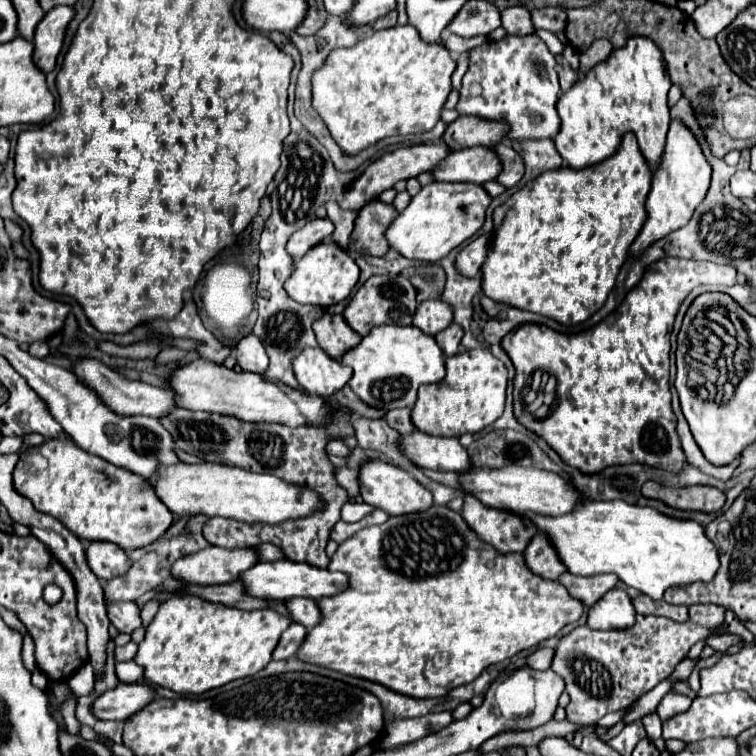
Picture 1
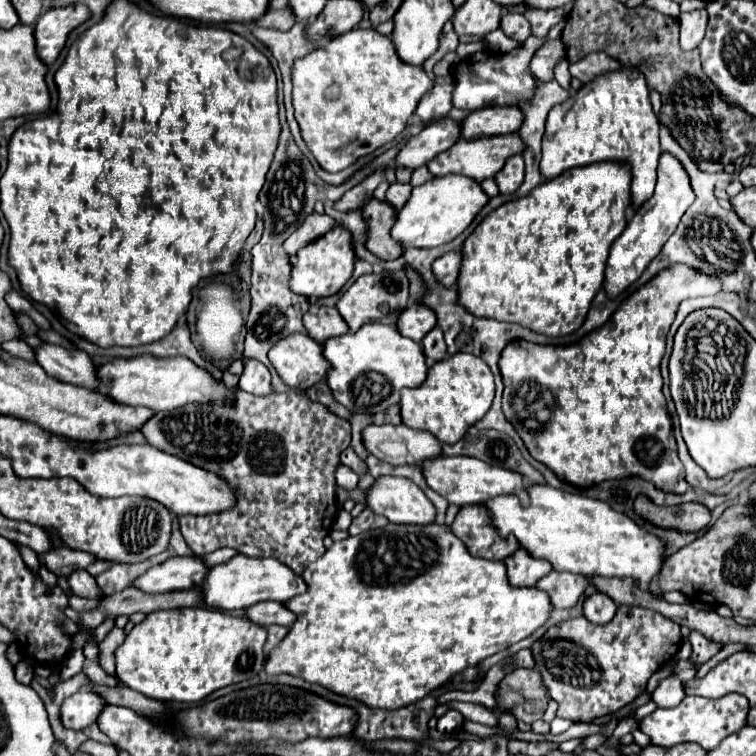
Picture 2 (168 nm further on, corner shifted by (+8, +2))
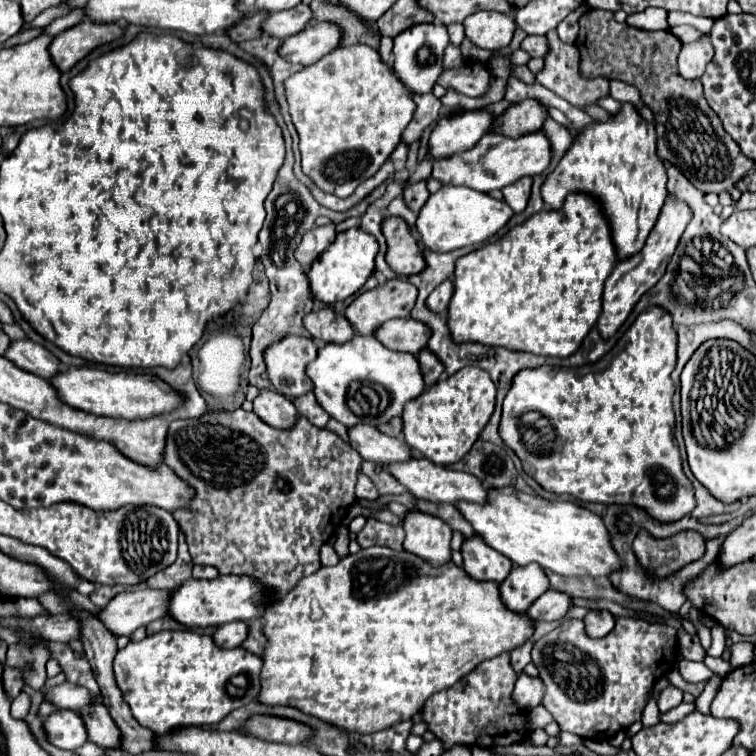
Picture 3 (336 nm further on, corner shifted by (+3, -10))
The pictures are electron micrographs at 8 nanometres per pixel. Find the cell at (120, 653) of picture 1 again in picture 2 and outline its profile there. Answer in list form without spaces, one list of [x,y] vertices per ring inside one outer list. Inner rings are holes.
[[[113,628],[107,638],[99,644],[99,658],[101,658],[101,668],[107,672],[107,674],[115,674],[115,668],[113,668],[113,652],[121,646],[121,642],[125,640],[125,632],[123,628]]]

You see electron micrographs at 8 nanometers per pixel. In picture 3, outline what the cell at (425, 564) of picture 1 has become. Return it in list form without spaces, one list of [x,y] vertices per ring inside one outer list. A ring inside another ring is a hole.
[[[372,546],[366,550],[360,550],[358,554],[350,554],[348,558],[340,560],[336,566],[332,568],[320,568],[314,574],[302,578],[296,588],[290,590],[290,594],[286,594],[282,600],[278,600],[276,604],[270,604],[266,614],[264,614],[264,626],[262,632],[266,636],[266,646],[264,646],[264,654],[262,654],[262,670],[260,670],[260,694],[258,694],[258,702],[266,704],[266,706],[292,706],[302,710],[308,716],[314,716],[322,722],[328,722],[348,734],[374,734],[378,730],[384,730],[392,724],[398,724],[402,720],[410,720],[414,714],[418,714],[418,710],[422,708],[422,704],[436,692],[450,688],[452,684],[456,684],[462,676],[466,676],[468,672],[472,672],[480,662],[494,658],[502,652],[510,652],[516,646],[520,646],[524,640],[528,640],[532,636],[534,630],[534,622],[526,616],[526,614],[514,614],[510,612],[498,594],[498,584],[494,582],[478,582],[472,580],[462,568],[450,564],[444,564],[440,568],[432,568],[430,564],[426,564],[422,558],[402,550],[390,550],[384,546]]]

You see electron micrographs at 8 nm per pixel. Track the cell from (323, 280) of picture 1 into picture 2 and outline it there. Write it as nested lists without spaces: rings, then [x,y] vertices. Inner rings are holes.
[[[335,226],[325,236],[317,238],[313,244],[307,244],[305,248],[301,248],[301,252],[297,252],[297,260],[291,268],[289,288],[291,292],[303,294],[307,298],[333,296],[351,278],[353,262],[355,262],[355,254],[351,248],[351,234],[345,228]]]

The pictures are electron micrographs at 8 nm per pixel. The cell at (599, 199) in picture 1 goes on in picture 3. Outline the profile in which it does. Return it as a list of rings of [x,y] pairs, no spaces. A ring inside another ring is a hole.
[[[570,194],[564,200],[562,210],[558,210],[558,212],[554,212],[554,210],[542,210],[542,212],[534,214],[532,218],[528,218],[524,224],[512,228],[500,240],[496,240],[492,244],[486,244],[482,250],[470,252],[468,256],[462,256],[456,262],[456,270],[454,270],[454,294],[452,294],[452,300],[448,304],[450,338],[454,340],[454,344],[480,342],[484,346],[500,346],[500,348],[510,348],[514,352],[530,352],[530,354],[540,354],[540,356],[568,358],[568,356],[572,356],[580,348],[582,340],[586,338],[586,334],[592,330],[592,326],[596,324],[596,320],[600,316],[604,280],[610,276],[614,264],[616,264],[616,252],[614,252],[614,244],[612,244],[612,236],[610,236],[610,226],[608,226],[606,216],[598,208],[596,200],[592,196],[588,196],[588,194]]]

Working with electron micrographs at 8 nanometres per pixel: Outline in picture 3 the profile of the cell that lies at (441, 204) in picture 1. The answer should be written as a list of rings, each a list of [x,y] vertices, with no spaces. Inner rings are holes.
[[[442,186],[428,198],[424,208],[420,210],[416,228],[422,236],[424,246],[434,252],[452,252],[464,246],[486,242],[498,230],[502,230],[512,216],[514,212],[504,200],[494,200],[488,194],[476,192],[466,186]]]

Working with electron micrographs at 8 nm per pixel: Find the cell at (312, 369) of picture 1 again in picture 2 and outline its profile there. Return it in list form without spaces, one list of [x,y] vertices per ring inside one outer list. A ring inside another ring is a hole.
[[[291,334],[269,350],[269,360],[281,380],[301,390],[325,380],[329,362],[323,358],[323,346],[305,334]]]

